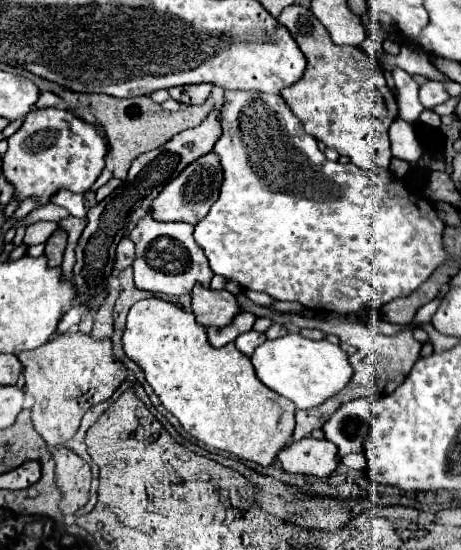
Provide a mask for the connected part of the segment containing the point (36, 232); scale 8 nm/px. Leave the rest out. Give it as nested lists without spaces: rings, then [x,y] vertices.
[[[35,222],[35,224],[27,226],[23,244],[25,244],[25,246],[43,244],[43,242],[47,242],[47,238],[49,238],[55,230],[57,230],[57,222]]]

